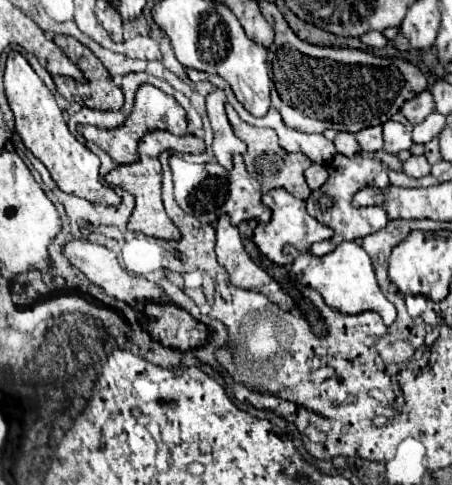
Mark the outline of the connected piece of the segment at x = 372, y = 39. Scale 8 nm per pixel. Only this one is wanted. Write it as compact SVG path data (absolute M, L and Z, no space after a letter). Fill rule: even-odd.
M365 32L365 36L359 36L359 40L369 48L383 48L387 44L387 38L381 32Z

